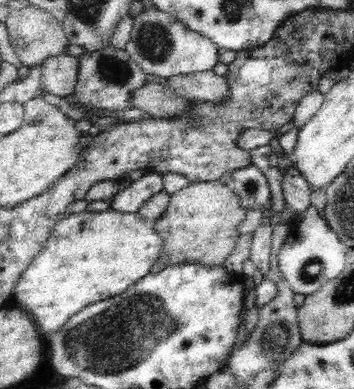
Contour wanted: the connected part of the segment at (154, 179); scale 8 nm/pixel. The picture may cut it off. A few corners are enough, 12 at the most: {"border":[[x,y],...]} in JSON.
{"border":[[149,172],[111,199],[108,210],[138,212],[163,190],[162,175]]}

